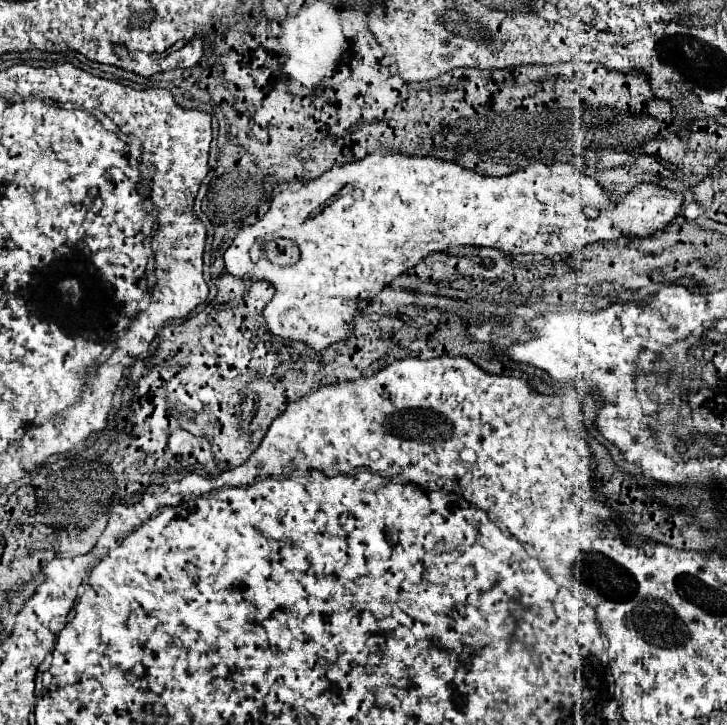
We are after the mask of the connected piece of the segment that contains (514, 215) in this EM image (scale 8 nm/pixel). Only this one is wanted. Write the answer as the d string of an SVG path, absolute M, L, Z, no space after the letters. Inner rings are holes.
M375 151L373 155L367 155L365 159L361 161L355 161L355 163L349 163L349 165L343 165L343 167L333 167L331 171L323 173L319 179L313 179L313 181L291 181L291 183L283 183L279 187L275 187L273 191L273 199L271 199L271 207L269 211L261 217L261 221L253 223L253 225L245 225L239 229L237 237L233 239L231 247L225 251L225 269L227 273L235 275L235 277L255 277L257 281L265 279L269 281L273 287L275 287L275 297L271 299L271 305L265 307L263 311L263 317L267 321L267 327L271 333L279 335L279 337L287 337L287 339L295 339L295 341L303 341L307 345L311 345L315 351L321 351L337 341L343 341L347 339L347 333L349 333L349 327L351 327L351 321L355 317L355 311L361 307L363 301L369 301L371 295L379 293L385 285L389 285L397 275L401 275L403 271L407 271L409 267L417 265L423 257L427 257L429 253L433 251L447 251L451 247L459 247L459 245L481 245L481 247L497 247L501 249L503 253L541 253L541 255L555 255L555 253L577 253L579 249L583 249L587 243L593 243L593 241L613 241L621 235L631 235L631 237L651 237L659 231L663 231L665 227L671 225L671 221L681 215L681 195L677 193L671 193L667 189L661 189L659 185L653 185L653 183L641 183L637 185L629 195L625 195L623 199L619 201L609 201L607 193L597 185L595 179L583 175L577 165L573 163L557 163L557 165L543 165L543 163L533 163L529 167L525 167L525 171L517 171L509 177L483 177L483 175L477 175L469 169L463 169L455 163L445 163L445 161L439 161L439 159L433 159L433 157L407 157L407 155L399 155L399 153L381 153L381 151ZM587 205L595 205L601 209L599 217L597 219L591 219L585 215L585 207ZM277 237L287 237L291 241L295 241L299 245L299 251L301 251L301 259L291 265L291 267L277 267L273 265L267 257L265 257L265 243L277 239Z

